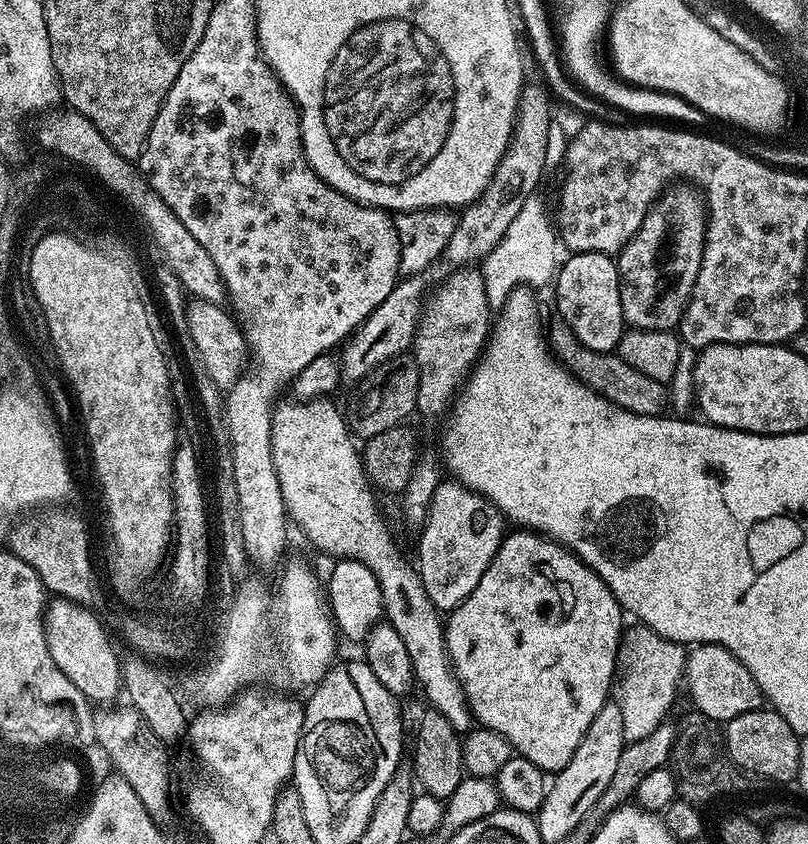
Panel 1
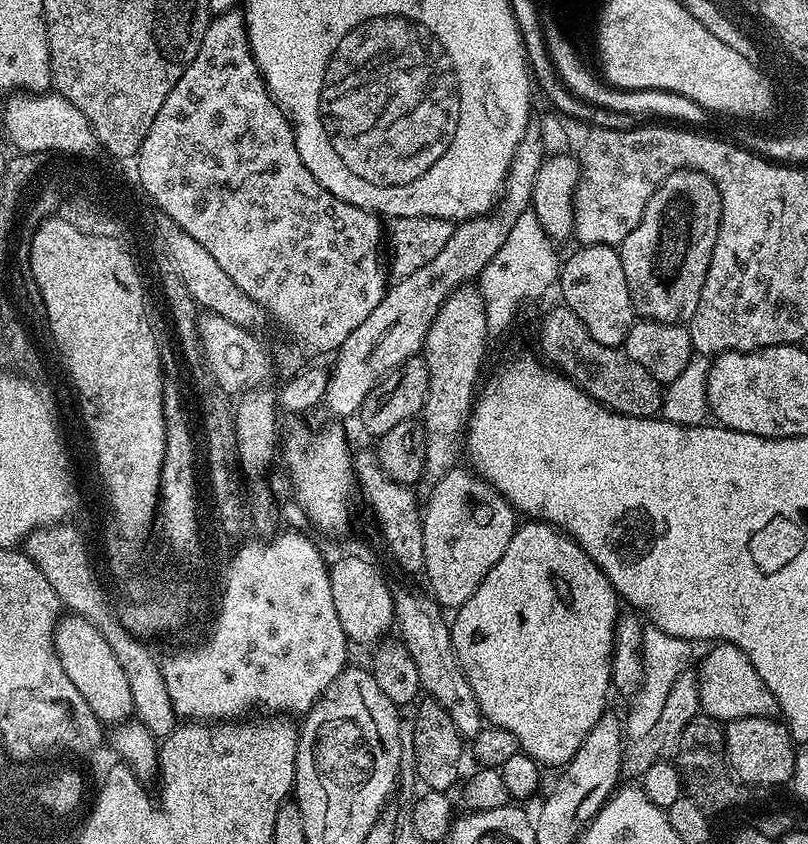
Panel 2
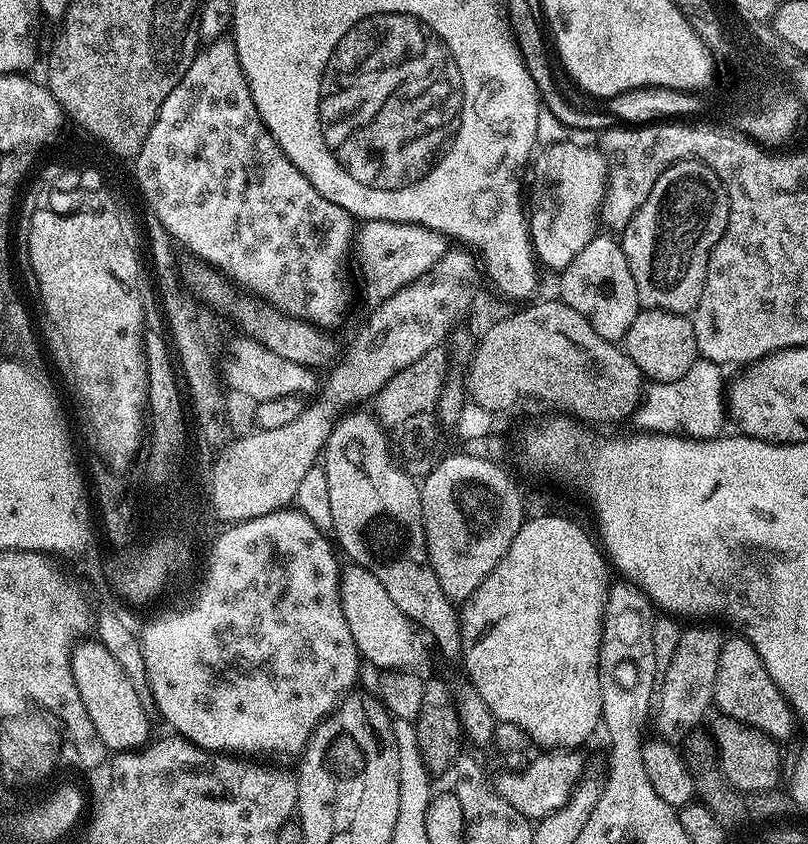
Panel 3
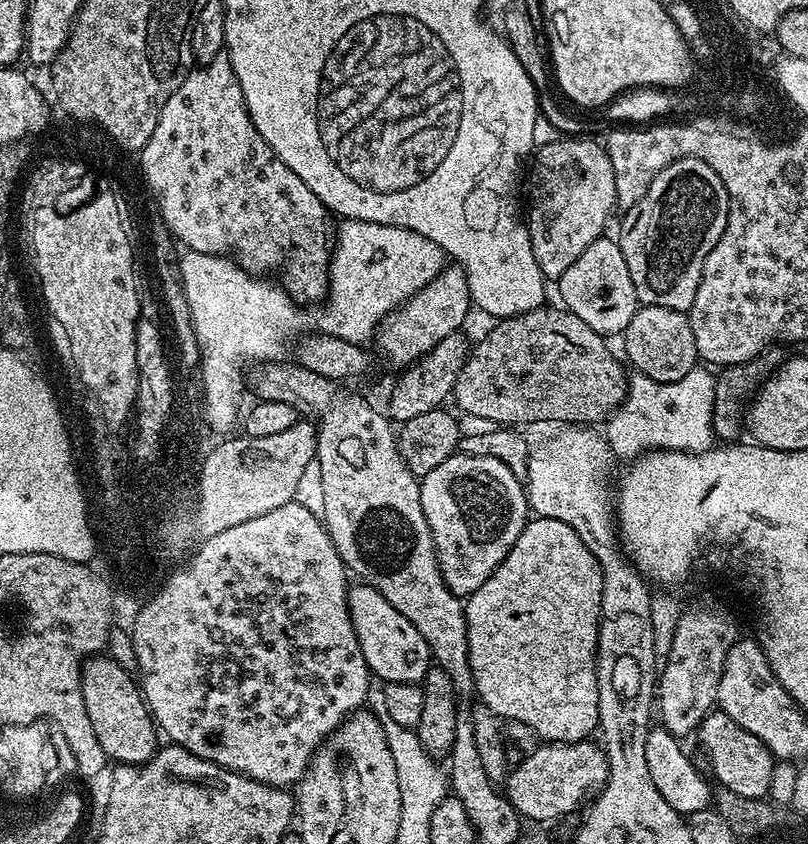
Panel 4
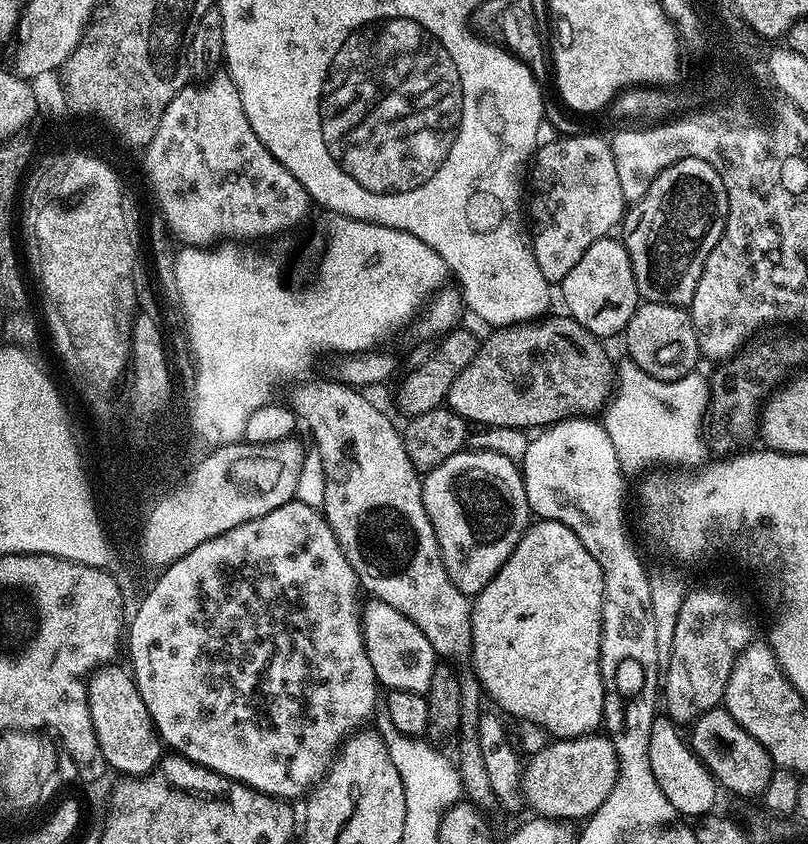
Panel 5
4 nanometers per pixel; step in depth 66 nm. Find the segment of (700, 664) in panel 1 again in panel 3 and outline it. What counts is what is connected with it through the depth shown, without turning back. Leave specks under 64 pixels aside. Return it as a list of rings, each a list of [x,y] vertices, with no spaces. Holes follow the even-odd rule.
[[[732,634],[729,640],[727,637],[721,643],[712,699],[715,707],[720,707],[719,711],[723,715],[754,726],[777,742],[787,741],[792,736],[792,708],[778,690],[778,686],[774,686],[774,678],[766,674],[762,658],[758,658],[758,652],[754,650],[754,646],[750,646],[750,642],[744,636]]]

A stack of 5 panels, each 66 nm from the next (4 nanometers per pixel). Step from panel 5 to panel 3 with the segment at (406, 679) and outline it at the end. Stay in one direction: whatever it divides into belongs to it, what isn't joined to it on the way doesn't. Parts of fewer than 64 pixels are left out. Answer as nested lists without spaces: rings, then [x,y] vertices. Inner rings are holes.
[[[355,564],[345,565],[340,574],[339,596],[355,646],[367,663],[372,662],[380,670],[404,670],[415,665],[412,664],[418,656],[415,627],[372,572]]]

